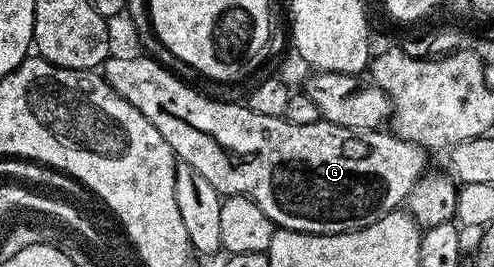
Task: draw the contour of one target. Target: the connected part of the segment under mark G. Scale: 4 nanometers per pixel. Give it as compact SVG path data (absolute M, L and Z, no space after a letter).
M147 54L139 55L140 56L109 55L108 59L105 60L102 65L102 75L105 82L107 82L119 96L126 98L126 102L130 102L130 106L134 106L134 110L138 110L138 114L145 116L158 130L158 134L162 134L162 138L166 138L166 142L172 147L172 151L176 153L177 161L186 163L194 170L198 170L198 174L202 174L202 178L206 178L206 182L210 182L210 186L214 186L214 190L218 190L221 197L245 196L253 200L262 210L262 214L266 214L266 218L270 218L277 229L289 228L295 232L309 232L310 234L322 234L323 236L326 234L356 232L360 228L365 228L374 222L378 222L378 218L397 211L397 209L407 201L409 194L414 190L414 186L419 182L420 177L425 175L426 169L429 167L429 165L427 166L429 153L425 151L425 149L418 147L414 142L403 140L402 137L393 134L391 131L347 128L346 126L331 124L329 120L323 118L310 126L298 126L294 122L290 122L284 116L258 114L244 102L240 102L240 104L227 104L224 100L211 100L210 97L203 96L198 89L192 88L196 86L179 80L174 73L168 71L167 68L163 68L162 65L157 62L157 60L153 60L151 56Z

